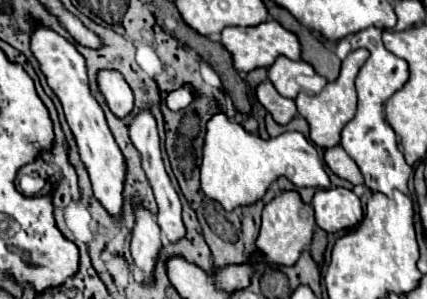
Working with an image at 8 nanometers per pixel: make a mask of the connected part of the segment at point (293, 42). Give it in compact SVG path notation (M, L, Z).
M269 20L253 28L237 28L229 26L221 32L223 36L223 46L231 52L233 56L233 66L237 72L251 72L255 68L269 68L277 56L287 56L289 60L299 60L301 58L301 46L299 40L293 32L285 30L279 22Z

